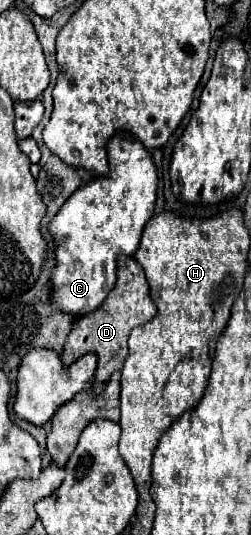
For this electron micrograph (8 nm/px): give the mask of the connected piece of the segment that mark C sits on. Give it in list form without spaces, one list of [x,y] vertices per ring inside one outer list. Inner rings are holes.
[[[115,134],[107,146],[109,174],[83,184],[59,214],[49,232],[55,238],[57,266],[53,270],[53,308],[73,316],[97,310],[115,286],[115,262],[119,254],[133,256],[145,222],[153,216],[157,192],[157,168],[149,150],[131,134]]]

